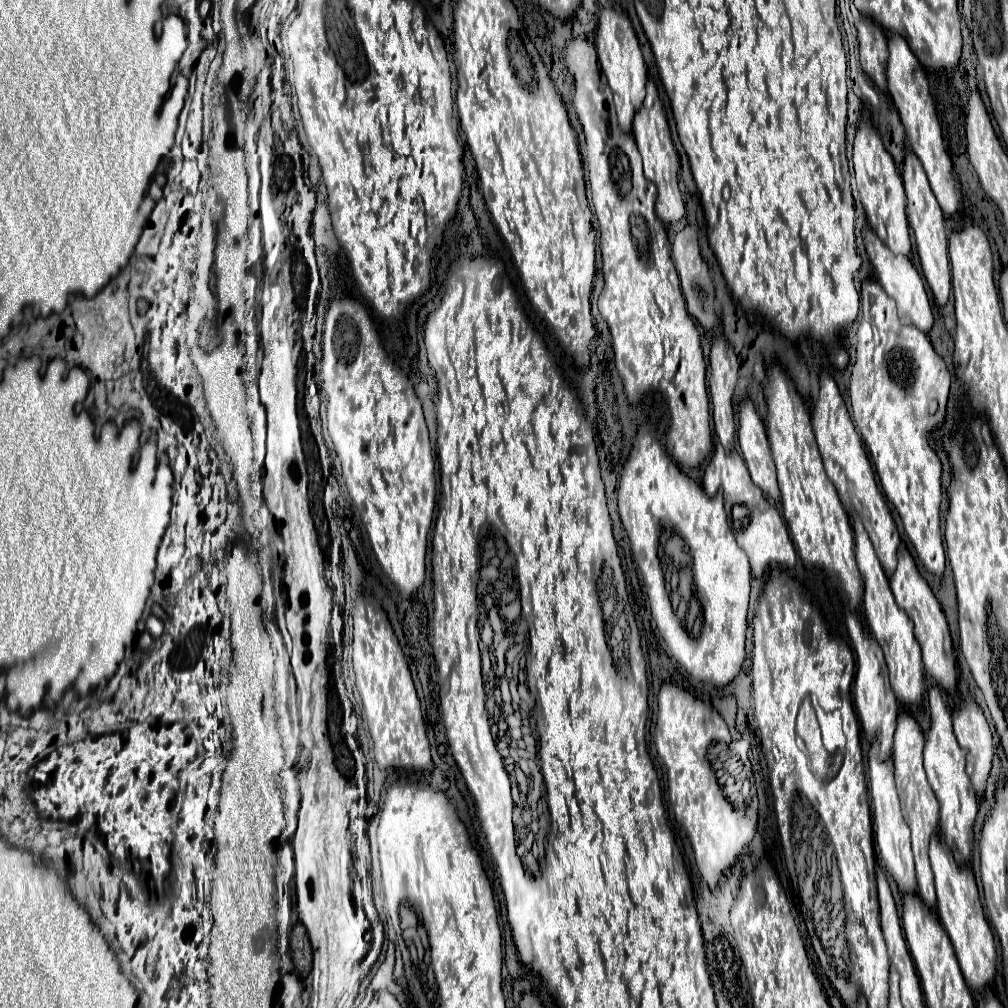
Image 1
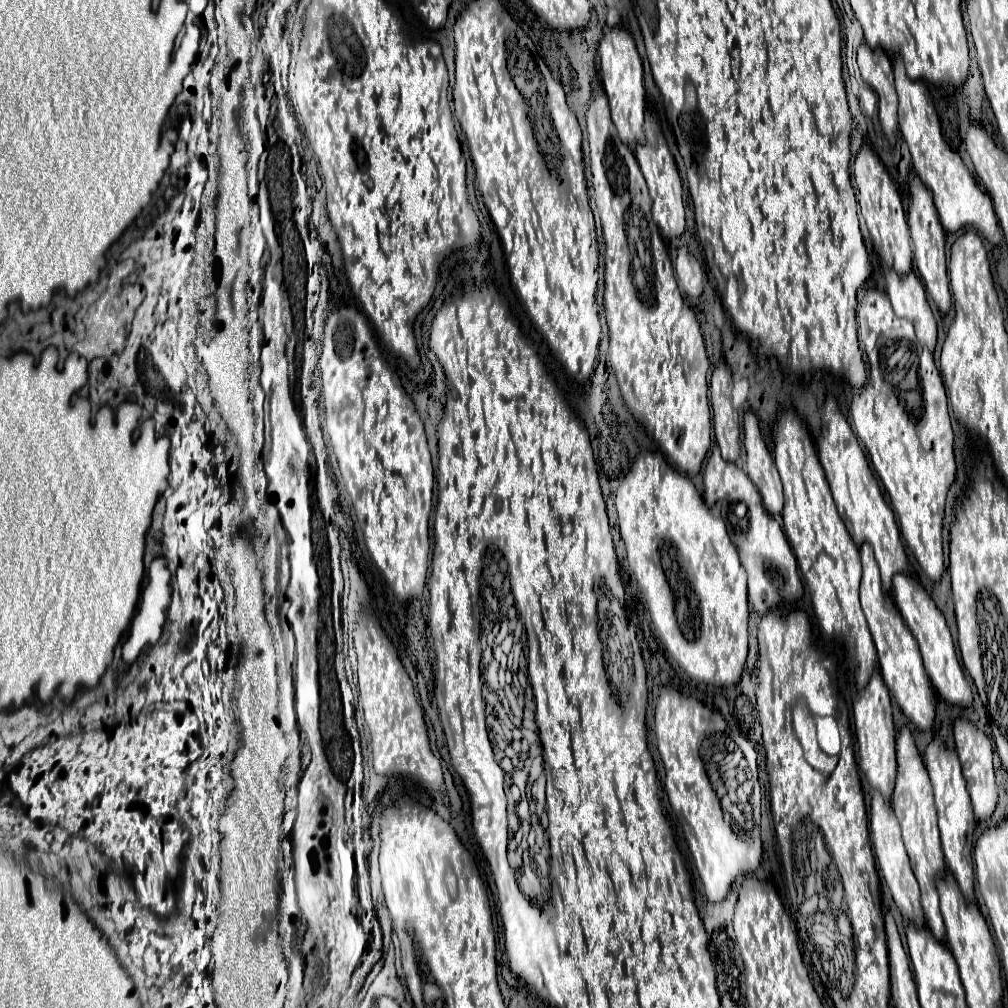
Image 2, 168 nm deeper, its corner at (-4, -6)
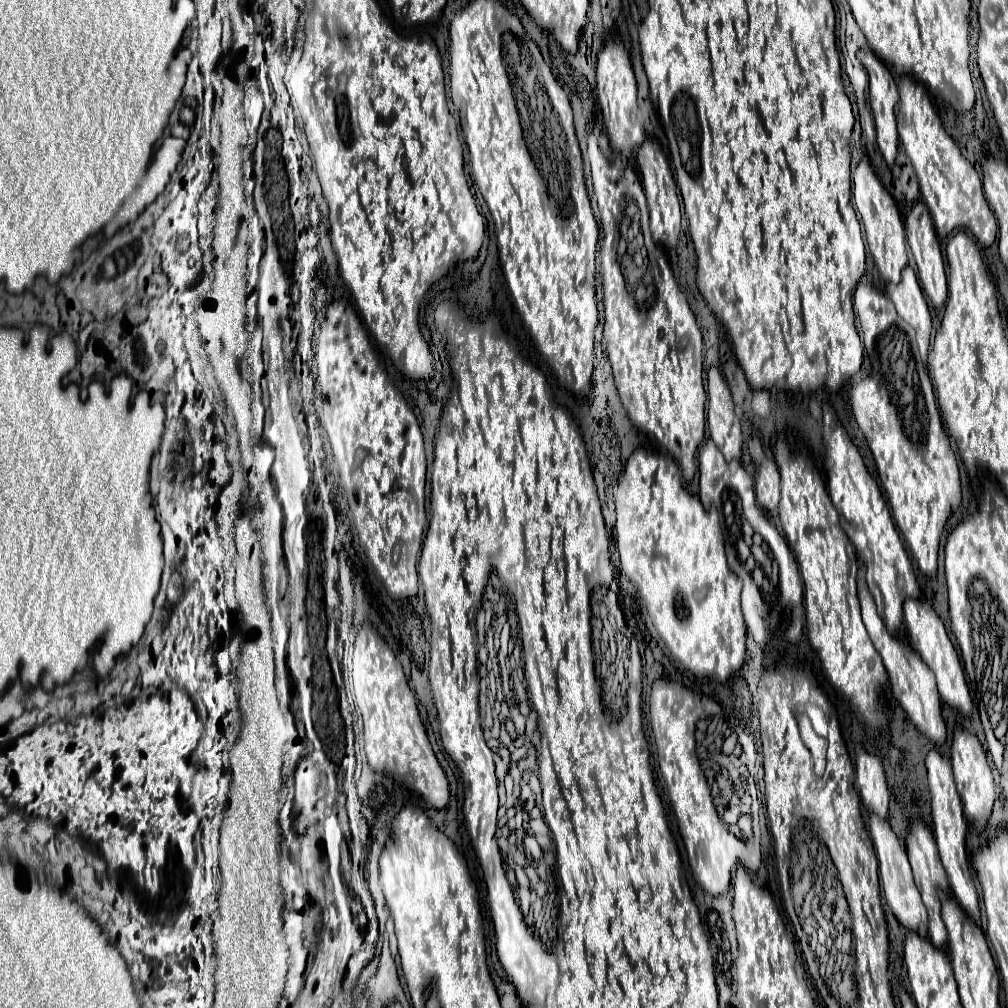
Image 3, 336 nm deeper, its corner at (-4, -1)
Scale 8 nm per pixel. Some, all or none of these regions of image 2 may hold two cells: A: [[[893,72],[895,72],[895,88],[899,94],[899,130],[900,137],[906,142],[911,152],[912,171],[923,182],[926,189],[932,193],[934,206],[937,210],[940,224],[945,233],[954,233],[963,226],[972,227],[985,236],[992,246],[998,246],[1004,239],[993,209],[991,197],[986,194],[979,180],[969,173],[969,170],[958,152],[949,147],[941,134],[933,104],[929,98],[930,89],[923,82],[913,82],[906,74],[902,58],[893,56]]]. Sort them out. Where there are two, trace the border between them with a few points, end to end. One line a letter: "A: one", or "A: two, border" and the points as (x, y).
A: one

